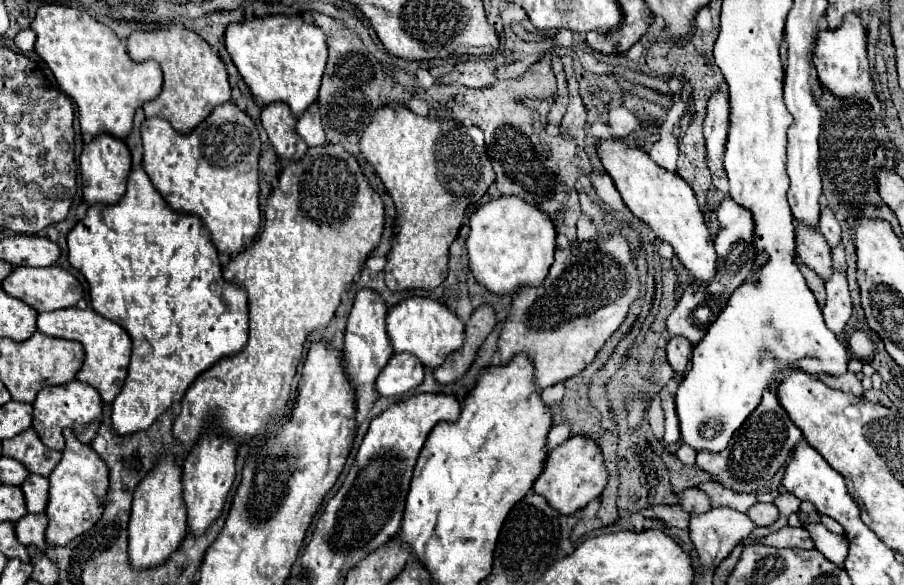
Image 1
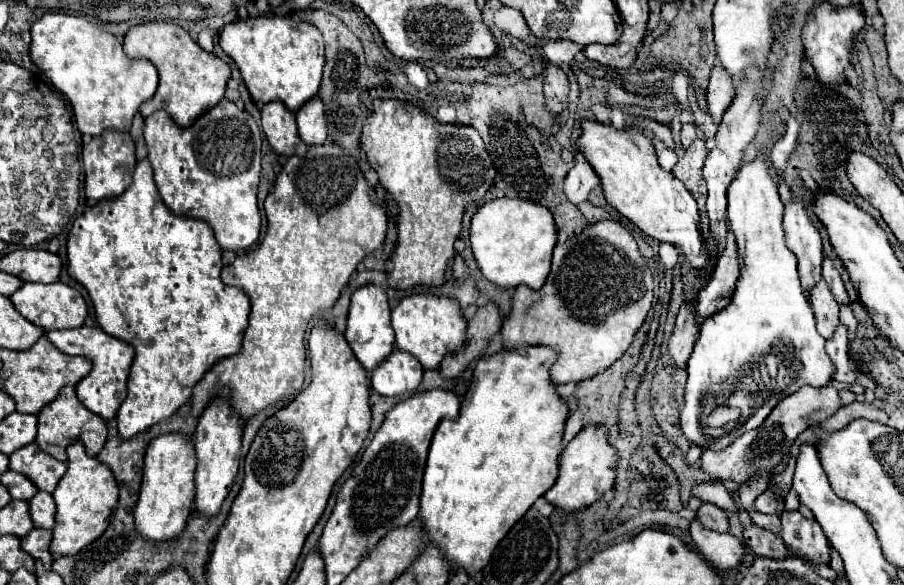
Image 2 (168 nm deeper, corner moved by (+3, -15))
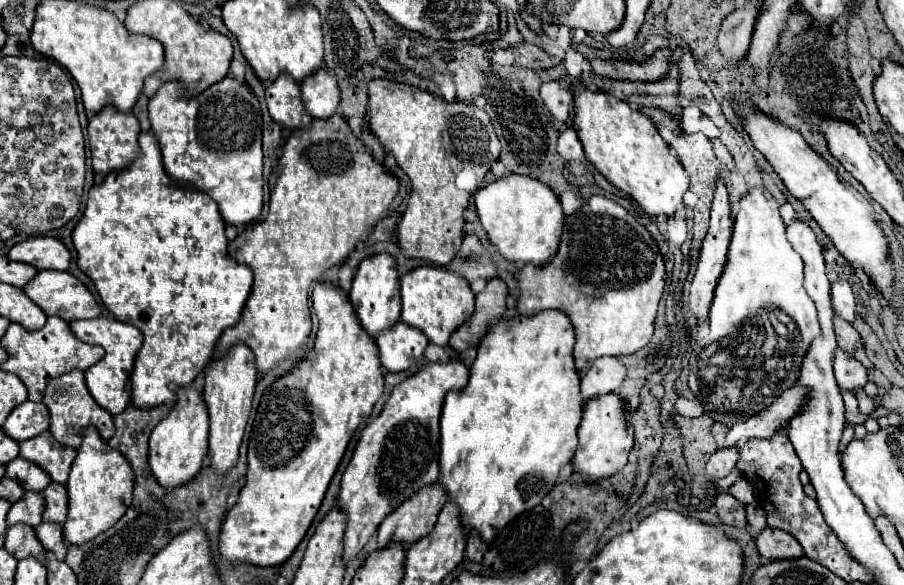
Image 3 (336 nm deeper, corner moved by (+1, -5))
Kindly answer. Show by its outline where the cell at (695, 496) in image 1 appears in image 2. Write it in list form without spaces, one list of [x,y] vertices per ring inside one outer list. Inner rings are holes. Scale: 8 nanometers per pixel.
[[[701,505],[697,509],[697,519],[701,521],[703,527],[707,529],[713,529],[713,531],[729,531],[729,525],[727,525],[727,513],[723,509],[719,509],[717,505]]]

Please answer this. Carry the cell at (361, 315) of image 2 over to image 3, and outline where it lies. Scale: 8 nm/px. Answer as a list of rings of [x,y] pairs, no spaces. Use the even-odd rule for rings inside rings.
[[[377,253],[359,263],[357,275],[353,279],[353,287],[349,291],[351,303],[355,313],[363,325],[363,329],[375,337],[379,331],[391,327],[399,321],[401,315],[401,297],[399,297],[399,275],[397,275],[397,261],[389,253]]]

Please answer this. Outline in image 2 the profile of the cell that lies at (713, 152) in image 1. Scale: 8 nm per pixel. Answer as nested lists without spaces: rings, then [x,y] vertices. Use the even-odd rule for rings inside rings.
[[[717,63],[711,73],[711,81],[709,81],[709,89],[707,89],[707,107],[709,107],[709,115],[713,117],[715,123],[721,123],[721,117],[723,117],[725,109],[729,107],[729,103],[733,101],[733,95],[735,95],[735,87],[731,83],[731,77]]]

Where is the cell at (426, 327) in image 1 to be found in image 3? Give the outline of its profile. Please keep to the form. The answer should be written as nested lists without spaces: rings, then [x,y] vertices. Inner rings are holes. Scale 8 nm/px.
[[[421,265],[401,277],[401,321],[419,327],[431,343],[447,345],[451,333],[471,317],[475,295],[465,277],[431,265]]]

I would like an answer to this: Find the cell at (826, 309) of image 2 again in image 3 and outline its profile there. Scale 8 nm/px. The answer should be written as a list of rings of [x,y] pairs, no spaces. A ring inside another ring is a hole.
[[[841,317],[833,319],[835,325],[835,333],[837,333],[837,343],[845,353],[851,353],[851,357],[855,355],[857,343],[859,343],[859,333],[853,329],[853,325],[849,325],[847,321],[843,321]]]

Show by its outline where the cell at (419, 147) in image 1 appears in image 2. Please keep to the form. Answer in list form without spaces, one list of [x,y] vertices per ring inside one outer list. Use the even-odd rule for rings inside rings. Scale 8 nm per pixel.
[[[385,99],[373,103],[375,111],[365,121],[361,149],[369,165],[377,171],[379,183],[399,205],[399,239],[391,255],[391,289],[411,289],[417,285],[441,287],[455,255],[453,243],[461,233],[461,219],[469,203],[481,201],[493,187],[495,169],[481,135],[469,125],[443,125],[419,111],[409,101]]]

